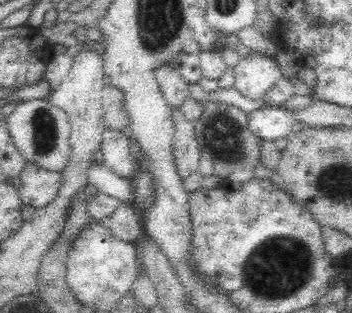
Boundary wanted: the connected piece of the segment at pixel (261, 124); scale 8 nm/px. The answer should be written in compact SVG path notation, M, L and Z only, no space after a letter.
M263 105L260 109L254 110L247 114L248 128L254 135L261 138L262 141L276 141L281 139L285 141L292 134L292 127L296 123L293 120L291 112L284 107L270 107Z

